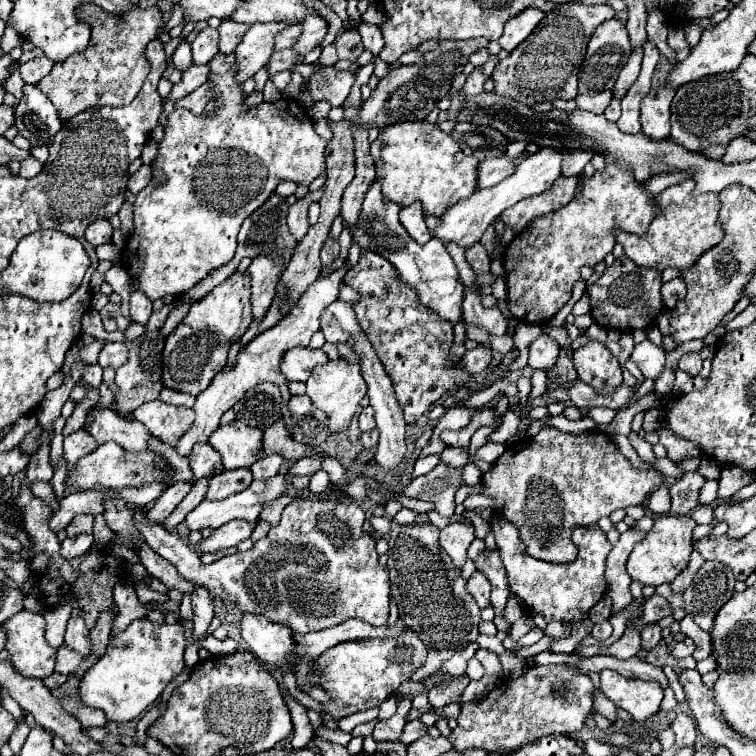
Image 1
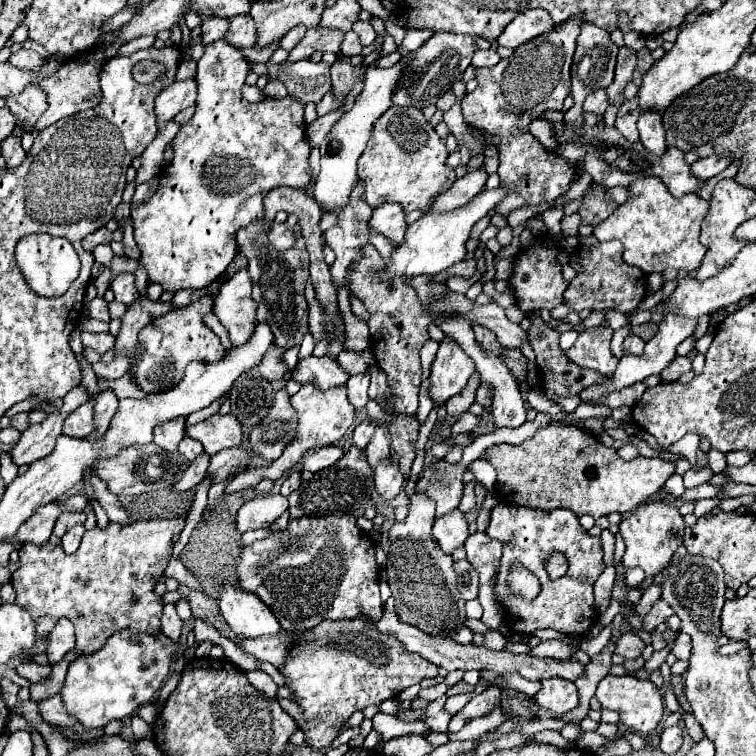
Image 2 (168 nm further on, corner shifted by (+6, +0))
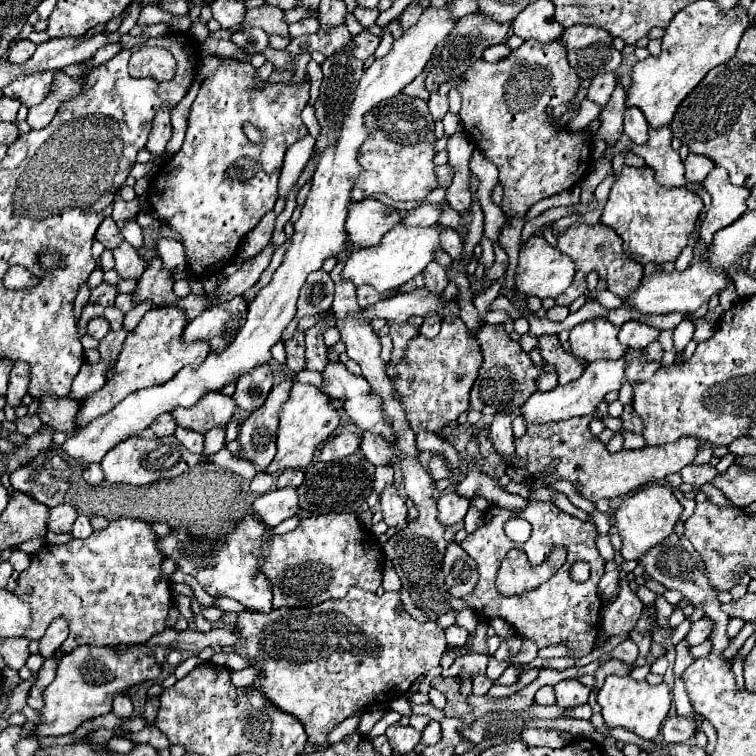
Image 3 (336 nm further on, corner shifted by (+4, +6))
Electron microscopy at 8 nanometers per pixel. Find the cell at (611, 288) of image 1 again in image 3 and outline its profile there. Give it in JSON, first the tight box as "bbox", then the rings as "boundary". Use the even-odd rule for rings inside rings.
{"bbox":[555,221,643,307],"boundary":[[[575,221],[569,229],[565,229],[563,233],[559,233],[557,237],[557,249],[565,255],[569,255],[573,261],[575,261],[575,279],[571,283],[571,287],[559,295],[555,299],[555,305],[565,305],[569,307],[579,295],[583,295],[583,291],[587,291],[587,283],[585,283],[585,277],[587,273],[591,271],[597,271],[601,279],[607,279],[607,289],[619,297],[627,297],[627,293],[635,291],[639,281],[643,279],[643,267],[633,261],[621,247],[621,237],[605,227],[603,223],[597,223],[597,225],[587,225],[583,221]]]}

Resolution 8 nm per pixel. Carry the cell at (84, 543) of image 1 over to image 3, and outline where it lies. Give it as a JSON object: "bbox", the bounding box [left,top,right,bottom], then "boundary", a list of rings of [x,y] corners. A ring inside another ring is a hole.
{"bbox":[73,515,93,539],"boundary":[[[79,515],[75,525],[73,525],[73,537],[75,539],[87,539],[91,533],[93,533],[93,527],[91,527],[91,521],[87,515]]]}

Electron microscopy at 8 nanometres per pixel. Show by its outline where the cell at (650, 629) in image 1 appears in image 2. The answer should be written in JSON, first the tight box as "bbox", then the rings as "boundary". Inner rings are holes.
{"bbox":[615,631,645,659],"boundary":[[[629,631],[629,633],[623,633],[623,637],[617,641],[615,653],[625,659],[637,659],[643,653],[643,649],[645,649],[643,639],[637,633]]]}

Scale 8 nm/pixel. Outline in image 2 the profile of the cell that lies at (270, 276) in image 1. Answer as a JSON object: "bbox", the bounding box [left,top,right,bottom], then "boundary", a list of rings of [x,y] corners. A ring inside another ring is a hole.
{"bbox":[215,267,257,345],"boundary":[[[247,267],[239,269],[231,279],[227,279],[215,297],[215,315],[227,327],[233,345],[245,343],[253,335],[257,303],[251,297],[251,283]]]}

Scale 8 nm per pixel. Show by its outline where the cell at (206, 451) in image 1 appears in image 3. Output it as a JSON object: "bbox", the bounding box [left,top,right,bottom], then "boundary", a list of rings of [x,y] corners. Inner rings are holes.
{"bbox":[175,427,203,453],"boundary":[[[177,427],[175,429],[175,437],[179,443],[183,443],[191,453],[203,453],[203,435],[201,433],[195,433],[191,429],[183,429],[183,427]]]}

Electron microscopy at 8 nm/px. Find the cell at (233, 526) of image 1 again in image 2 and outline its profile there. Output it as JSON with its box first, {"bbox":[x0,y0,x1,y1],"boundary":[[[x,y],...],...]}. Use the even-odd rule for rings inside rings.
{"bbox":[237,495,289,533],"boundary":[[[267,495],[255,497],[245,503],[237,513],[237,531],[245,533],[251,529],[267,529],[285,509],[289,507],[287,497],[283,495]]]}

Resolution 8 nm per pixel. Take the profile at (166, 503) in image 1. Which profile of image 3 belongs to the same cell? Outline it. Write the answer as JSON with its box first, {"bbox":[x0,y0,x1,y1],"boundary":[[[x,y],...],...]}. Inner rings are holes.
{"bbox":[205,429,225,455],"boundary":[[[209,429],[209,433],[205,433],[205,455],[213,455],[219,449],[225,447],[225,429]]]}

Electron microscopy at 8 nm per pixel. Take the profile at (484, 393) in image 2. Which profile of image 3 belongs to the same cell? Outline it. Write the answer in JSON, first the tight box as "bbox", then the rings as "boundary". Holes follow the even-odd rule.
{"bbox":[471,325,541,417],"boundary":[[[483,325],[477,333],[477,341],[483,351],[483,365],[471,389],[471,409],[481,411],[485,417],[519,409],[531,397],[531,393],[537,391],[541,367],[537,367],[521,345],[507,335],[503,325]]]}

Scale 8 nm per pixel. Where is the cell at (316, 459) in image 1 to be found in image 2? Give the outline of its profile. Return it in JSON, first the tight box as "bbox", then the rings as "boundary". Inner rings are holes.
{"bbox":[303,445,345,473],"boundary":[[[329,445],[329,447],[315,449],[311,455],[307,455],[307,457],[303,459],[303,469],[305,469],[305,471],[311,471],[311,473],[321,471],[321,469],[331,467],[333,463],[337,463],[343,453],[345,453],[345,451],[343,451],[341,447],[337,447],[337,445]]]}

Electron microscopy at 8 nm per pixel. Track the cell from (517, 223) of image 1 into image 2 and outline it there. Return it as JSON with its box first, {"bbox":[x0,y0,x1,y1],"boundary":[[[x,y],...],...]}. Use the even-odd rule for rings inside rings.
{"bbox":[461,15,581,217],"boundary":[[[581,15],[579,17],[571,17],[565,23],[559,23],[553,27],[553,31],[539,35],[537,39],[531,39],[529,43],[523,43],[521,47],[517,47],[513,51],[511,57],[501,59],[497,65],[487,67],[487,69],[477,69],[477,89],[473,93],[465,93],[463,101],[461,101],[461,109],[463,109],[463,117],[467,121],[467,125],[471,127],[479,127],[485,129],[489,133],[493,133],[501,143],[499,143],[499,177],[501,183],[505,183],[507,187],[511,187],[511,193],[495,207],[495,211],[501,217],[509,217],[511,211],[519,209],[519,207],[527,207],[527,205],[541,205],[541,203],[553,203],[555,199],[563,197],[569,191],[569,185],[575,177],[575,171],[571,169],[571,165],[557,153],[543,149],[543,145],[531,135],[527,133],[529,123],[539,117],[543,111],[547,109],[561,109],[563,107],[563,99],[569,95],[571,91],[571,63],[573,63],[573,53],[575,53],[575,45],[577,45],[577,35],[581,33]],[[527,175],[527,183],[521,183],[521,177]]]}

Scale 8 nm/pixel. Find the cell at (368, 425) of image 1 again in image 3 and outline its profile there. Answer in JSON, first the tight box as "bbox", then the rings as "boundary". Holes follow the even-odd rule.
{"bbox":[361,431,397,467],"boundary":[[[369,431],[363,433],[361,451],[365,453],[367,461],[371,461],[373,465],[389,465],[389,467],[393,467],[397,463],[397,457],[395,457],[391,445],[383,437],[371,435]]]}

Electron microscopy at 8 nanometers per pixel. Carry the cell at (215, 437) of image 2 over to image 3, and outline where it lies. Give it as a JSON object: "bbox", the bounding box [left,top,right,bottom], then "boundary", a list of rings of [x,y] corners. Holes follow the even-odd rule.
{"bbox":[171,393,237,433],"boundary":[[[207,393],[207,397],[203,397],[203,401],[197,401],[193,407],[173,409],[171,415],[175,417],[179,427],[207,433],[215,425],[225,427],[235,409],[237,409],[237,405],[231,397],[227,397],[223,393]]]}

